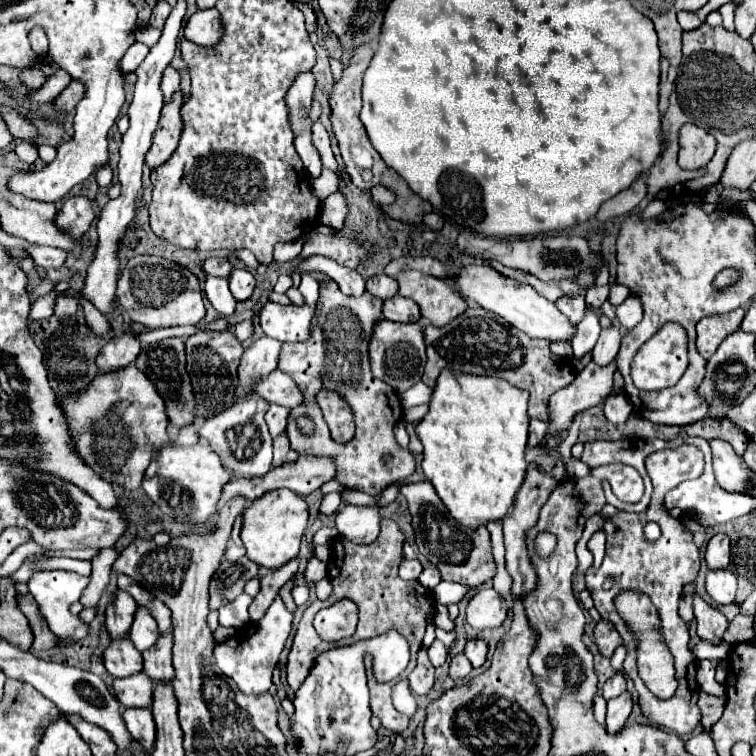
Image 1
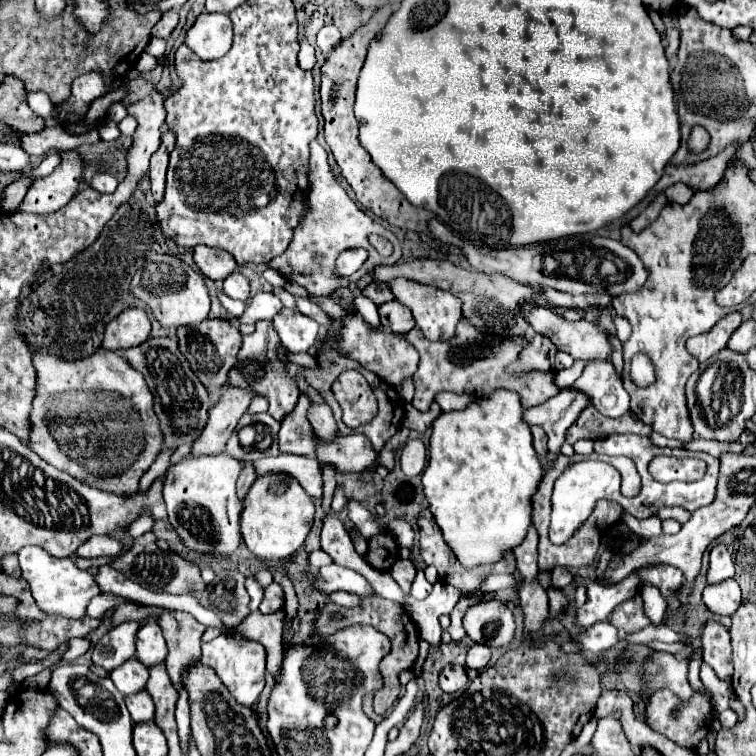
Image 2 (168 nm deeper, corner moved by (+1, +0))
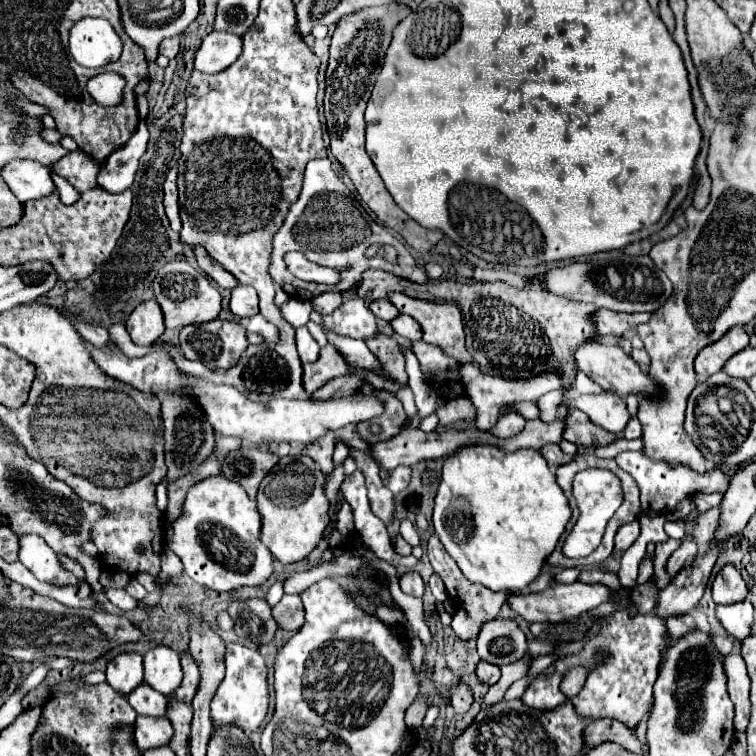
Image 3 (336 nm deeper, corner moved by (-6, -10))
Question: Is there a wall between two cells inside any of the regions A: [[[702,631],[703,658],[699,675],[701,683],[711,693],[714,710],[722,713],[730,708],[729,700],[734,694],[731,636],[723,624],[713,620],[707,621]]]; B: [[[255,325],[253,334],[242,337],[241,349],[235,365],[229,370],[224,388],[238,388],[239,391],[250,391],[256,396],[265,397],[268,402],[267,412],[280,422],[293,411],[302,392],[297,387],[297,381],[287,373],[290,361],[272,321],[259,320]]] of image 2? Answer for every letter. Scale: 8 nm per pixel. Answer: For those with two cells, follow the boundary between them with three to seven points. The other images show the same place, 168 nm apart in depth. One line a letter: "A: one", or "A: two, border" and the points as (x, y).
A: two, border (702, 658), (720, 678), (731, 684)
B: one

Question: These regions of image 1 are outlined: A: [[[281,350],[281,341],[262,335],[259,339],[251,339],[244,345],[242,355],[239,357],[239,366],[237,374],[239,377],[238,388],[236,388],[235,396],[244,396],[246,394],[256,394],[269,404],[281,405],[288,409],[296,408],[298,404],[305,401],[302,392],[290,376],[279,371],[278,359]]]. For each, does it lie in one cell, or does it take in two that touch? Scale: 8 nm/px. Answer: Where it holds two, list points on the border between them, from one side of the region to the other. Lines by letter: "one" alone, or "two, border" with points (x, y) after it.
A: two, border (277, 368), (265, 375), (259, 376), (252, 383), (250, 389), (253, 393)

